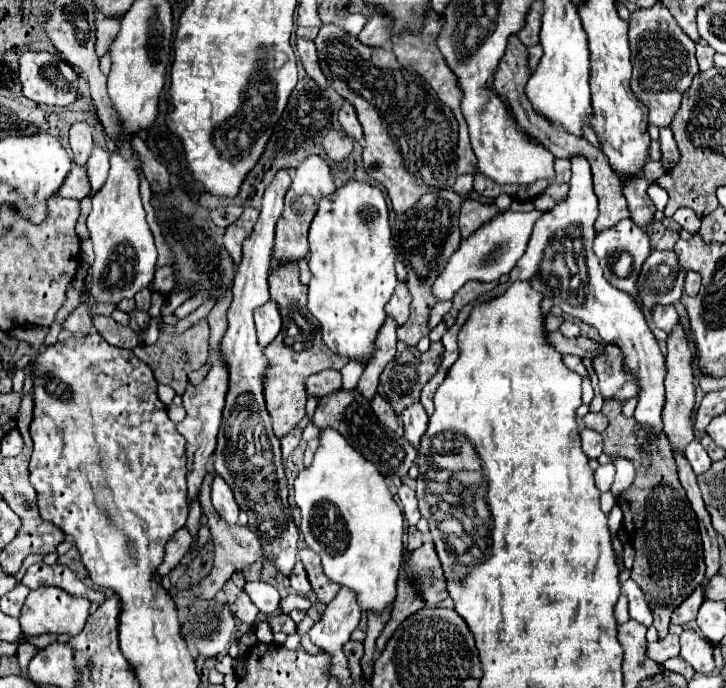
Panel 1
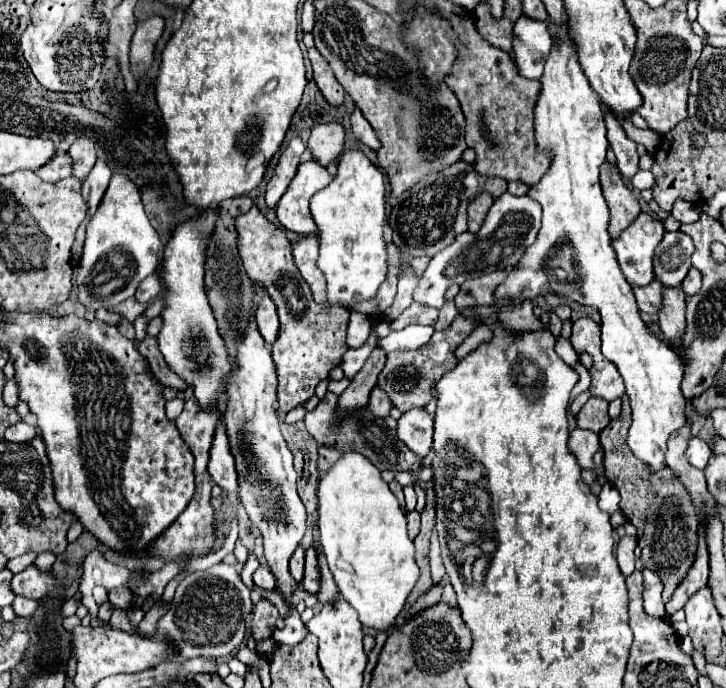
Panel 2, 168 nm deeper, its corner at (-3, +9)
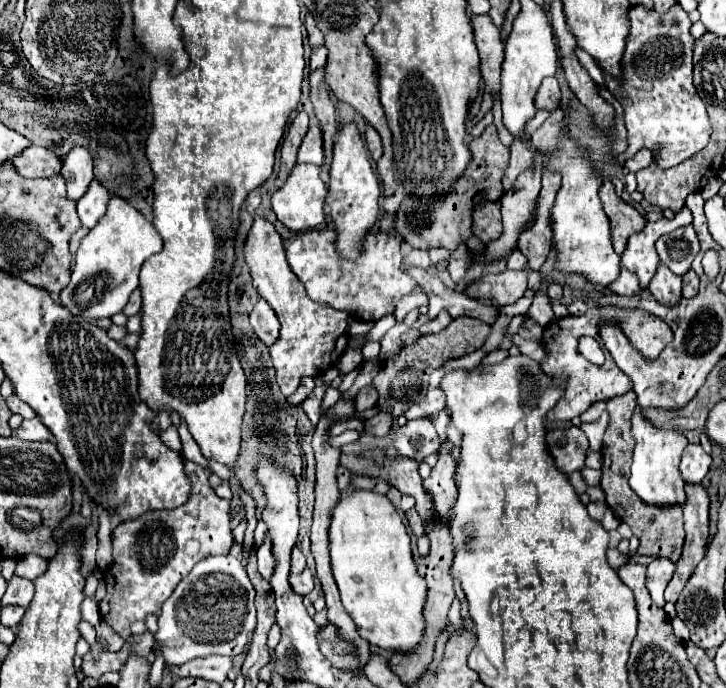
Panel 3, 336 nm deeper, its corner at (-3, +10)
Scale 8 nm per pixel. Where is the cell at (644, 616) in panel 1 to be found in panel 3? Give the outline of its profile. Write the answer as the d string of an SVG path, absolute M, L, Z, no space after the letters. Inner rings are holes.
M656 557L650 565L648 565L648 577L646 577L646 587L652 595L652 601L658 607L664 607L664 589L668 585L668 581L672 579L674 573L674 563L666 557Z

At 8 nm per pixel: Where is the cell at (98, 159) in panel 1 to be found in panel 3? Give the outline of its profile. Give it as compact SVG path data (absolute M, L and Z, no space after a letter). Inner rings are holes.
M94 179L92 185L88 187L88 191L84 193L84 197L76 205L80 221L84 227L92 229L98 223L98 219L106 213L108 199L110 199L110 195L108 195L106 187Z

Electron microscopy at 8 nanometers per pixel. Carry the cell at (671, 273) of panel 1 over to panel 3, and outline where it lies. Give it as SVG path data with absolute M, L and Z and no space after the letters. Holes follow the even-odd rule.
M692 225L678 227L656 241L660 261L664 261L668 269L676 275L684 275L686 271L690 271L690 265L698 255L698 249L698 237Z

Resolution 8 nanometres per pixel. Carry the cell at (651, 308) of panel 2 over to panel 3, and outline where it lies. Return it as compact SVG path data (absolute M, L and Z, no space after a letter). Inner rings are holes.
M620 267L620 275L608 285L608 289L618 295L636 295L642 291L638 285L638 277L624 267Z

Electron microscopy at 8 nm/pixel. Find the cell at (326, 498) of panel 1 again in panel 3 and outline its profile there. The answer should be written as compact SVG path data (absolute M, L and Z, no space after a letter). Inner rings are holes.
M356 491L348 499L340 499L336 503L330 523L330 557L342 603L354 619L360 637L380 649L412 653L420 645L426 629L426 581L416 571L406 525L388 497L376 495L372 491Z

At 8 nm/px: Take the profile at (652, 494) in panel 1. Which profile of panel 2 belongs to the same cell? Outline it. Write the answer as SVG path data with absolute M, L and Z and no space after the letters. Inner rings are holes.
M620 414L610 420L608 428L600 432L600 444L604 450L604 472L608 482L620 492L620 510L622 514L636 526L638 530L638 546L642 548L642 564L644 568L654 570L662 584L662 600L668 604L678 584L684 580L688 570L692 568L698 552L698 528L700 518L692 504L692 498L680 478L666 466L664 470L652 470L638 458L634 458L632 450L628 450L626 434L630 428L628 416Z

